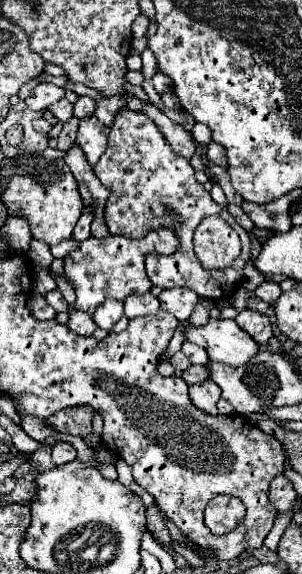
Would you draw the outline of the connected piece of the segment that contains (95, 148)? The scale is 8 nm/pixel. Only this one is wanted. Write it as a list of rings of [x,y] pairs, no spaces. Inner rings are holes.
[[[88,116],[84,120],[80,120],[80,128],[78,128],[78,138],[76,142],[80,144],[80,148],[86,154],[86,160],[94,166],[98,162],[98,158],[104,154],[106,150],[106,138],[108,138],[108,126],[104,126],[102,122],[98,122],[96,116]]]

